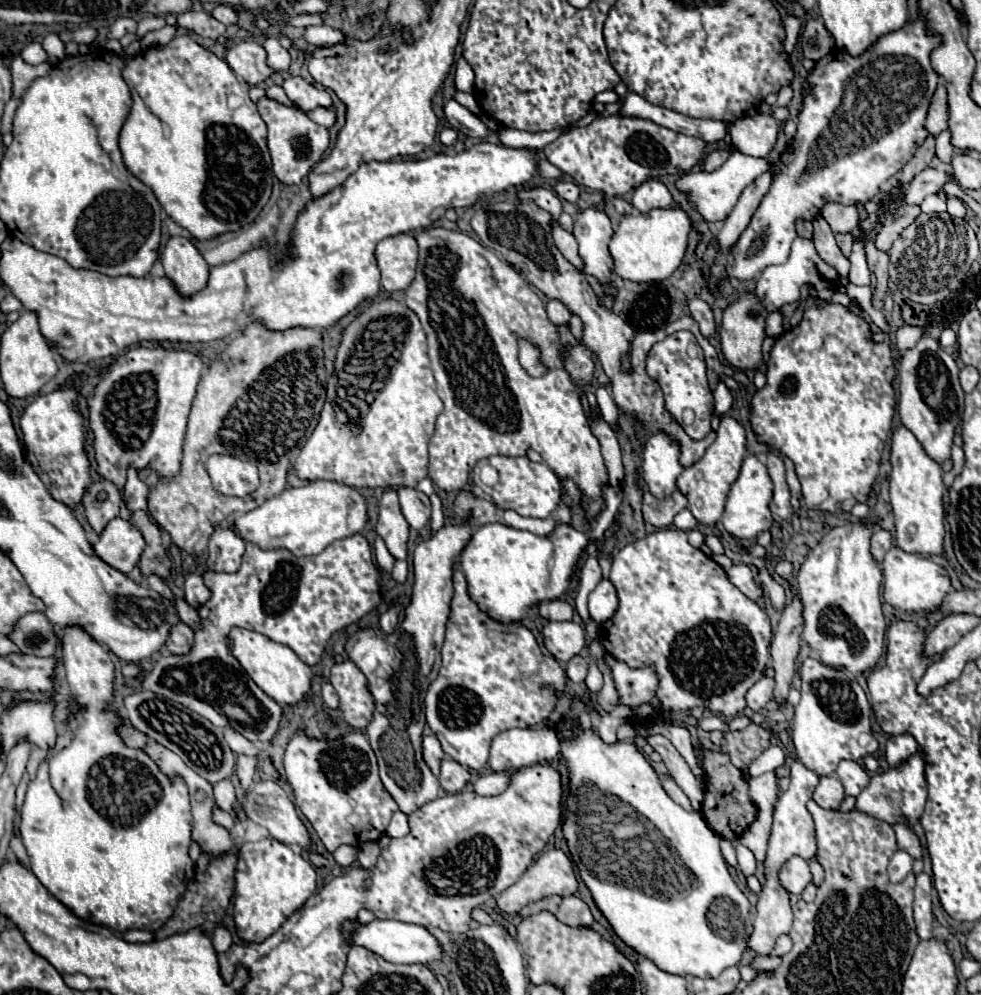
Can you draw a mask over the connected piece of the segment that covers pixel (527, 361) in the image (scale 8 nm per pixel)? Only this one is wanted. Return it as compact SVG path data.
M519 340L519 360L531 376L543 376L545 368L539 364L539 352L529 342Z

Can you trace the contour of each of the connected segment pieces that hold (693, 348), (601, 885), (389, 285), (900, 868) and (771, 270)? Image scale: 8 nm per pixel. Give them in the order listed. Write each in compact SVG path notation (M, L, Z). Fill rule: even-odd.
M681 330L667 336L663 342L657 342L649 352L647 372L651 378L655 378L655 382L659 382L671 418L679 422L683 430L687 430L689 438L703 440L711 432L709 420L711 420L711 410L715 400L707 384L707 366L705 366L703 350L697 344L695 336L687 330Z
M563 720L561 726L557 728L557 736L561 742L563 760L571 770L571 780L569 780L571 792L567 796L569 812L567 812L567 818L563 822L563 834L565 834L565 840L569 844L569 854L571 854L571 858L579 870L579 876L583 878L587 888L591 890L599 910L605 914L605 918L613 926L615 934L625 944L629 944L639 954L653 960L663 972L669 972L669 974L677 974L677 976L689 976L691 974L697 978L717 978L725 968L737 966L741 962L741 954L743 954L745 944L747 944L751 930L753 930L753 922L749 916L751 904L749 904L747 896L739 890L739 886L735 884L735 880L731 878L731 874L727 870L727 862L723 860L723 854L719 850L719 834L715 834L711 830L711 826L701 816L701 812L695 812L695 810L687 812L665 794L665 790L659 784L655 770L651 768L651 764L645 760L645 756L633 744L617 742L617 744L609 746L599 738L599 734L595 730L581 730L573 720Z
M399 234L379 242L375 258L381 270L381 284L387 292L405 290L411 284L417 266L417 248L413 234Z
M897 850L889 860L889 880L895 884L903 882L903 878L911 872L911 864L913 864L913 858L907 852Z
M797 238L793 242L793 248L791 248L791 256L785 264L779 264L779 266L767 266L759 280L757 280L757 288L755 292L763 298L763 304L767 306L769 312L775 312L779 310L781 306L785 304L793 304L799 300L799 288L803 284L811 284L813 288L833 288L837 284L837 272L833 266L825 264L819 254L815 252L815 246L811 240L805 240L805 238Z

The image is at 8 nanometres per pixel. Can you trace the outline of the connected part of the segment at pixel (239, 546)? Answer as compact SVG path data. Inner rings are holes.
M231 524L227 526L215 526L211 538L209 538L209 558L207 568L215 572L233 572L241 564L241 556L245 550L243 538L235 534L235 528Z

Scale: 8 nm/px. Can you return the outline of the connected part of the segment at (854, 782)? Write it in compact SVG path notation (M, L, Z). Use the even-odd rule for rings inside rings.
M841 762L837 768L837 778L841 780L847 796L857 796L869 784L867 772L857 762Z

